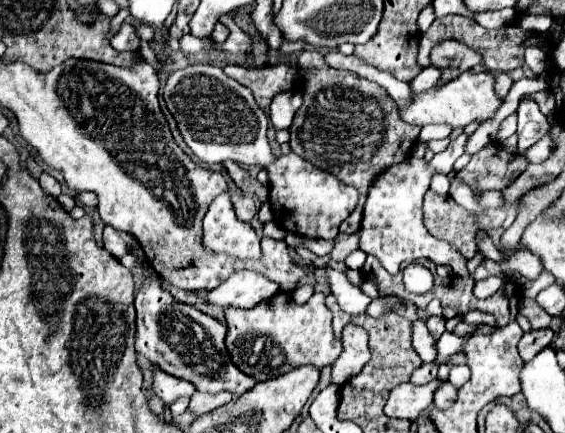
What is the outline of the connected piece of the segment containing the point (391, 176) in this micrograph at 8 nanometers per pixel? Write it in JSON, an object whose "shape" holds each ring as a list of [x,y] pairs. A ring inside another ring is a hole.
{"shape":[[[462,133],[460,137],[456,137],[450,143],[450,147],[446,151],[434,155],[434,159],[430,163],[424,159],[418,159],[418,157],[410,157],[408,161],[394,165],[392,169],[380,173],[374,179],[372,189],[370,189],[368,199],[366,199],[366,207],[364,207],[364,221],[362,221],[362,233],[360,233],[360,241],[358,241],[360,247],[358,249],[368,253],[368,255],[378,257],[388,273],[396,275],[406,265],[416,263],[420,259],[428,259],[434,265],[452,267],[452,271],[458,276],[470,277],[464,255],[460,255],[454,245],[432,237],[422,223],[422,197],[430,187],[432,175],[434,173],[448,175],[454,161],[464,153],[466,141],[468,141],[468,135]]]}

